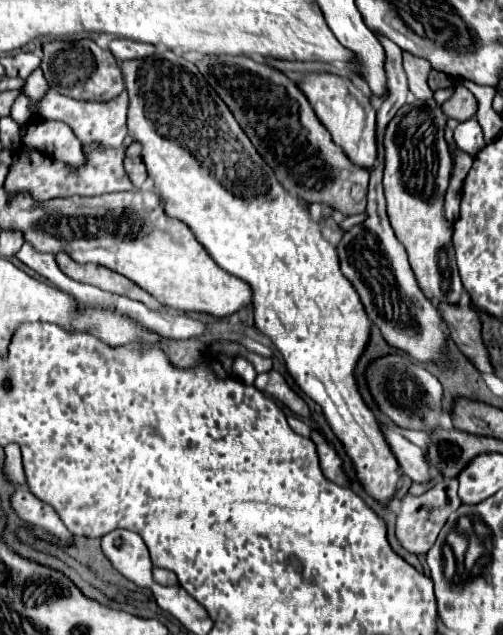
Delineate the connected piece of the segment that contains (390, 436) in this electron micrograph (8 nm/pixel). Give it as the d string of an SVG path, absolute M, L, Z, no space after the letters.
M384 429L384 435L402 467L402 471L414 481L414 483L430 483L432 475L430 469L426 467L426 459L422 455L422 449L412 445L398 429Z

